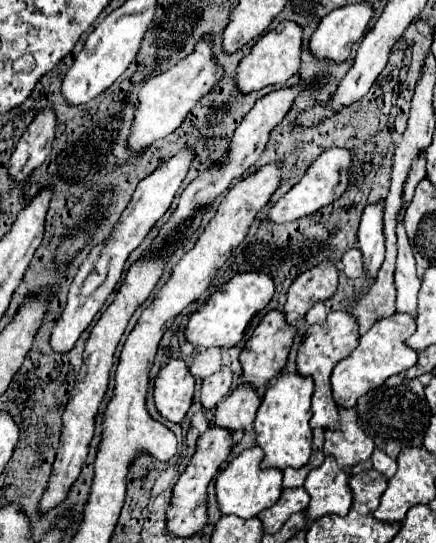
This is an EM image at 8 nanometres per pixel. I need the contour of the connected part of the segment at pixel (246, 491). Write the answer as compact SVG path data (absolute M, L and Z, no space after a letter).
M259 446L243 450L231 464L227 464L217 476L217 502L223 514L235 514L241 518L253 518L261 510L273 506L283 492L283 478L275 468L261 468L263 450Z

